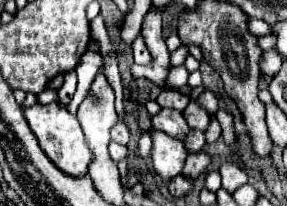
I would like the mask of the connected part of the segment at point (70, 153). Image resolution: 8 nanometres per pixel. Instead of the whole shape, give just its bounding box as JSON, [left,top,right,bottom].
[25,102,93,178]

